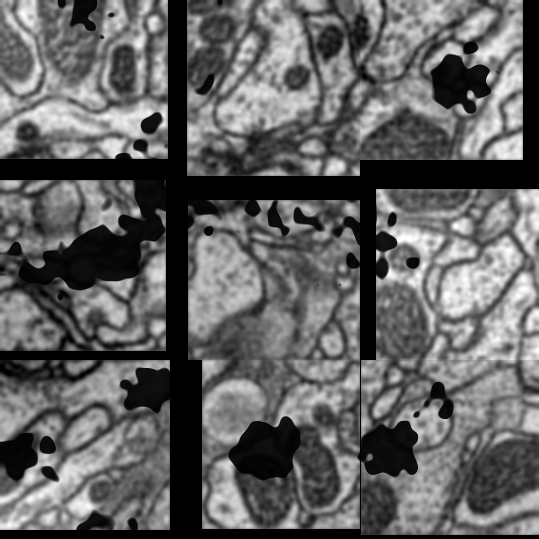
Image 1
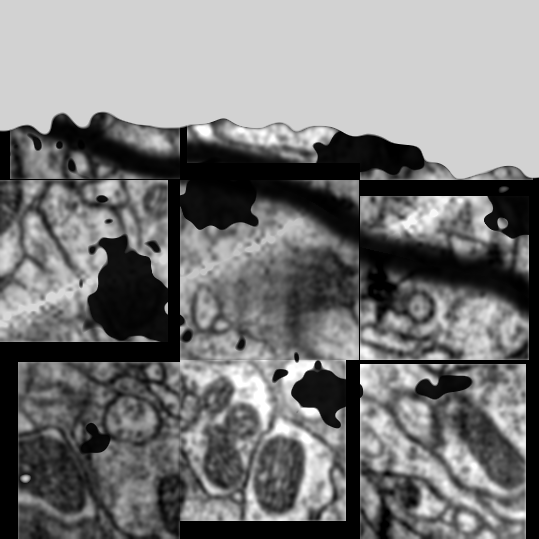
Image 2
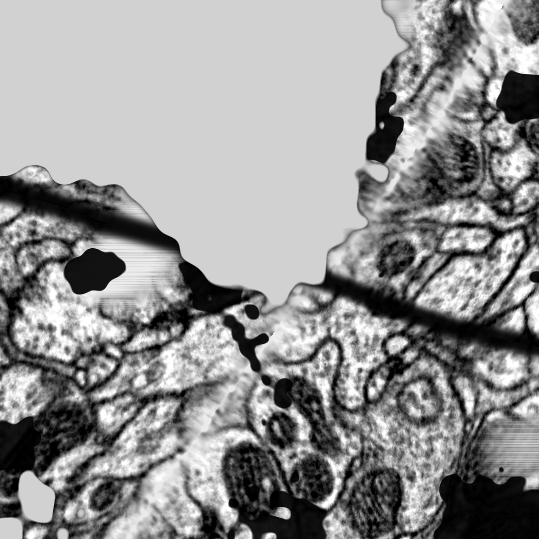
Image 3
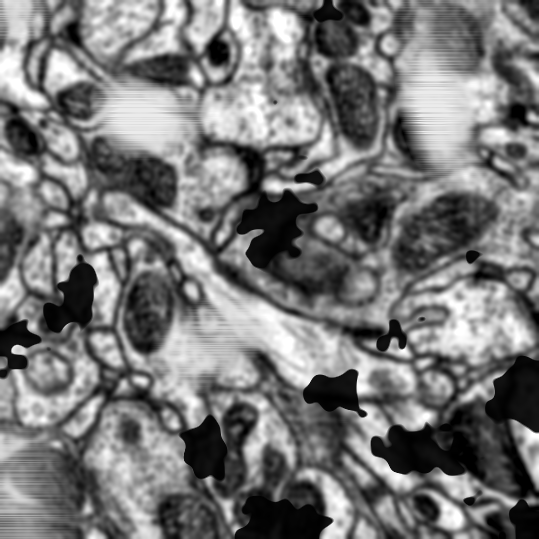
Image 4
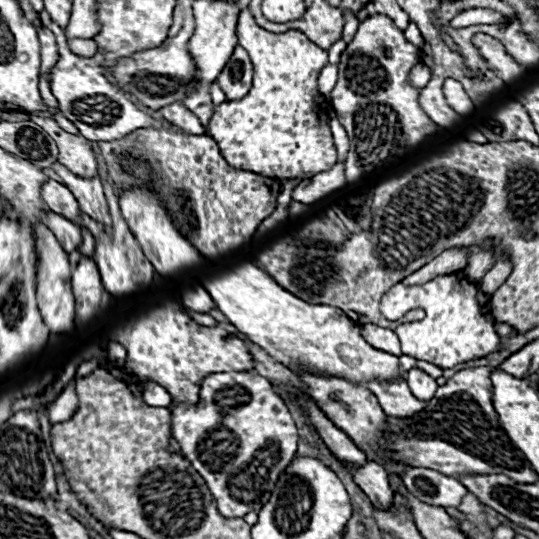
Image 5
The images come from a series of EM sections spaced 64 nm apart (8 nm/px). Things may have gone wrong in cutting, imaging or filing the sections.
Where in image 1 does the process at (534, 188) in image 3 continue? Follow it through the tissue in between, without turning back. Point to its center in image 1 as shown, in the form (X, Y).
(498, 217)

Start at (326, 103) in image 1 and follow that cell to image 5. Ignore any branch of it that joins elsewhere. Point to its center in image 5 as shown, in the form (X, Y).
(235, 78)

